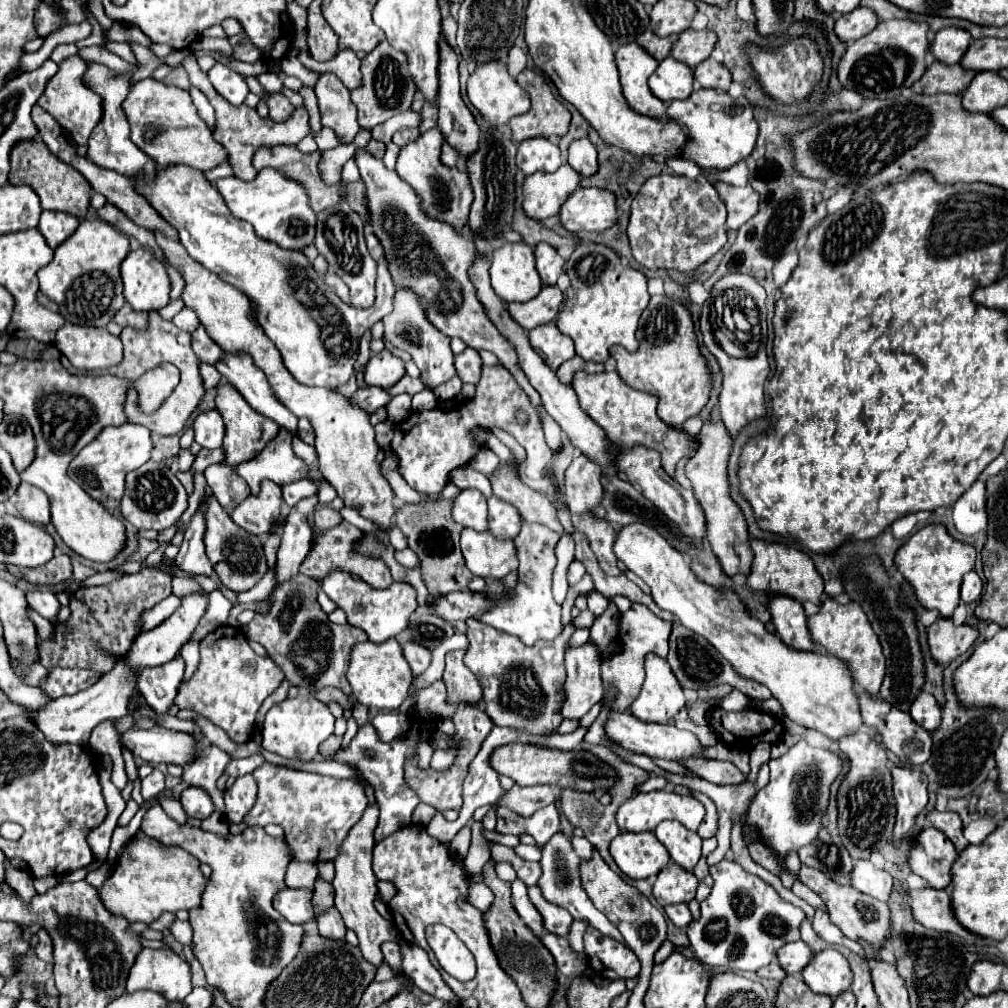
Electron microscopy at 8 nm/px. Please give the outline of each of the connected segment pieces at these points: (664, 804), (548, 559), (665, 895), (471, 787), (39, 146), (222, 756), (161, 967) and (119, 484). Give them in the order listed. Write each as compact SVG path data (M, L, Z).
M649 791L649 793L637 793L633 795L631 799L627 799L615 819L617 819L617 825L621 831L653 831L661 821L665 819L677 819L683 827L691 829L691 831L697 831L699 823L703 821L705 817L705 807L695 799L695 797L689 797L689 795L679 795L679 793L673 793L673 791Z
M523 521L523 527L519 531L519 535L513 539L517 545L517 555L519 555L519 581L515 585L515 589L503 589L503 585L499 585L499 581L489 581L485 587L485 595L489 599L497 599L495 605L491 609L487 609L483 615L479 615L479 621L505 631L509 635L517 635L523 643L533 645L539 639L555 639L561 631L561 607L553 601L551 595L551 575L553 569L557 565L557 557L555 557L555 547L559 541L559 533L545 529L545 525L539 523L527 523Z
M669 863L657 875L657 881L653 885L653 897L661 907L673 903L689 903L695 897L697 883L699 881L691 871Z
M485 743L485 747L481 747L477 759L471 763L465 785L463 785L463 809L457 817L457 823L461 827L465 827L475 809L481 805L497 805L503 795L507 793L501 783L499 783L499 775L489 767L489 755L491 755L491 747L495 747L493 743Z
M39 135L29 139L29 141L19 141L13 147L9 183L11 185L29 185L39 195L43 209L65 211L65 213L71 213L75 217L83 217L87 213L91 185L77 169L73 169L71 165L59 161L53 153L49 153L47 145L43 145Z
M215 745L199 747L197 749L197 759L191 761L191 765L185 765L183 769L183 781L189 785L205 787L207 793L213 797L215 811L223 813L223 793L225 789L217 787L217 779L225 771L225 767L231 763L231 755L227 755L223 749Z
M143 947L141 953L135 957L135 965L131 967L131 973L127 977L127 991L139 991L149 989L159 995L163 995L167 1001L183 1001L191 993L191 967L187 961L183 961L179 955L175 955L171 949L147 949Z
M125 423L121 427L105 427L89 445L77 453L77 457L69 463L67 473L107 511L115 511L125 491L125 475L141 467L151 457L151 449L151 431L143 425Z

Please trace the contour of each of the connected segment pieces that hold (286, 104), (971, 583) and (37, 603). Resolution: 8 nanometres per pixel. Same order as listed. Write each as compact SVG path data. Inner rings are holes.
M281 93L269 95L267 105L269 105L269 117L275 121L287 121L287 117L291 117L291 109L295 109L291 101Z
M969 571L965 577L963 577L963 583L961 583L961 601L963 603L973 603L979 599L983 591L983 581L981 577L975 573L975 571Z
M35 589L35 591L27 591L25 597L27 597L27 603L29 603L31 609L35 609L45 619L53 621L53 617L59 611L59 601L57 601L57 597L51 591L39 591L39 589Z

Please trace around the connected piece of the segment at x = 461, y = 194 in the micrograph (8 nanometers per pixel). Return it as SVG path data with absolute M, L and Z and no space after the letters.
M437 127L429 129L409 145L401 147L395 169L397 169L397 175L403 177L403 181L407 181L417 191L423 209L431 217L439 221L447 221L455 229L459 229L461 225L467 223L467 213L473 201L473 189L469 185L469 177L465 171L459 171L457 167L449 169L439 161L441 145L443 145L443 135L439 133L439 129Z

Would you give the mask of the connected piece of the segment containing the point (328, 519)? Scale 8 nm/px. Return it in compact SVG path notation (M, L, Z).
M323 507L319 511L313 513L313 525L317 531L323 531L323 529L331 529L335 525L339 525L343 519L339 515L339 511L331 509L331 507Z

